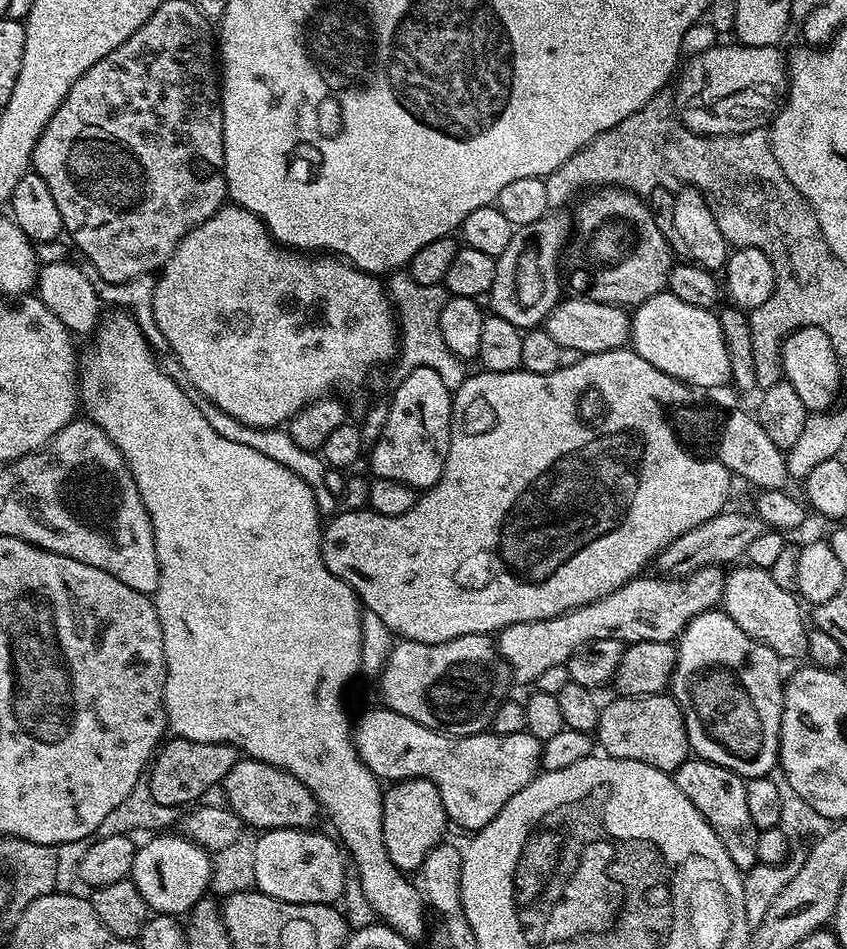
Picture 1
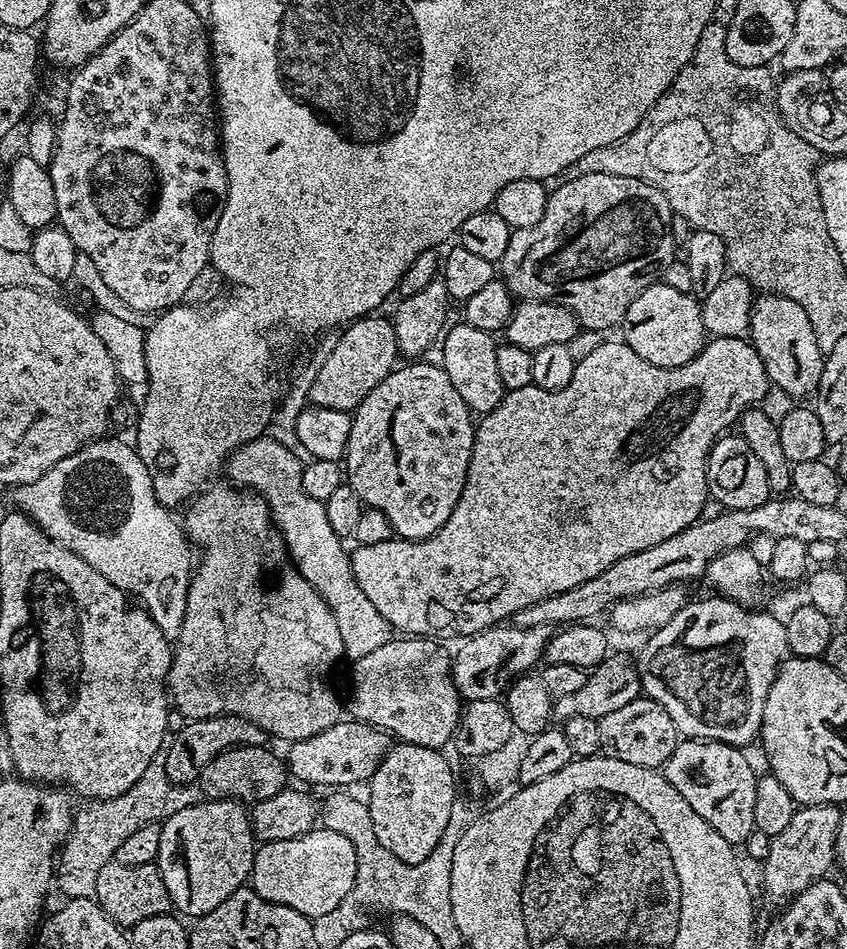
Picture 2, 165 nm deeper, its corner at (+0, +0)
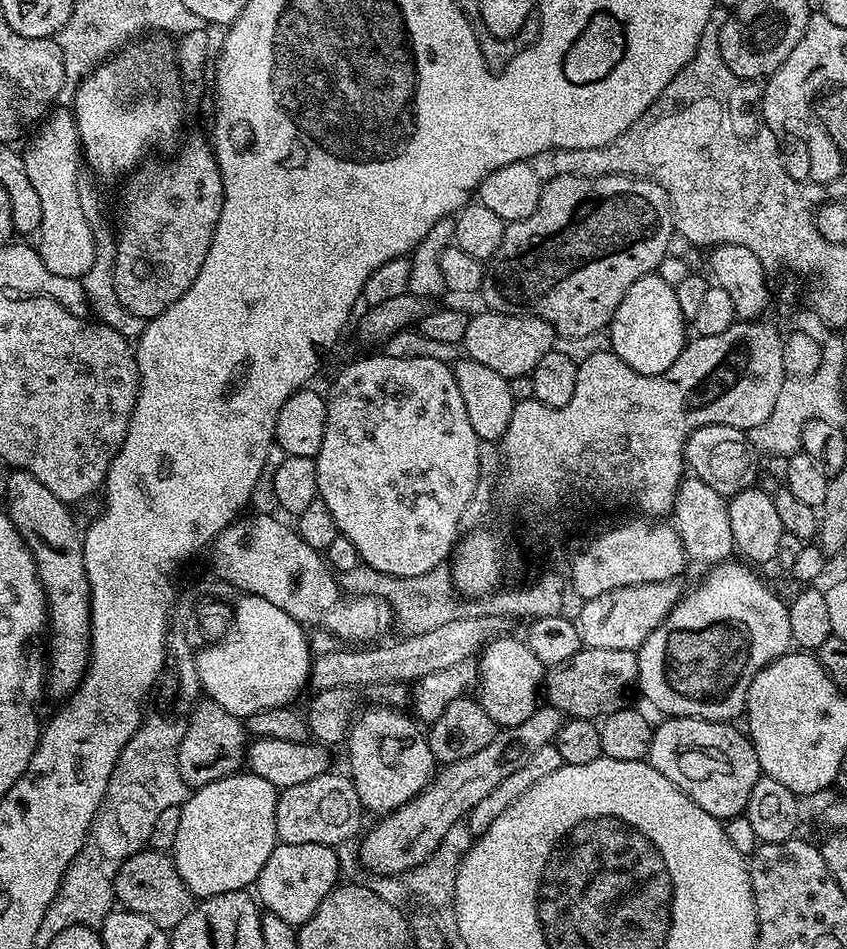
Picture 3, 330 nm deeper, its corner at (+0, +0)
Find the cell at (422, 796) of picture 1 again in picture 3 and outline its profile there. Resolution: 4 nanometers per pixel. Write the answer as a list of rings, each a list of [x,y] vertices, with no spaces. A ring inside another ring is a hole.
[[[368,708],[362,712],[353,719],[346,737],[352,785],[365,813],[397,812],[423,792],[436,775],[438,762],[430,750],[427,735],[411,715],[403,716],[392,708]]]

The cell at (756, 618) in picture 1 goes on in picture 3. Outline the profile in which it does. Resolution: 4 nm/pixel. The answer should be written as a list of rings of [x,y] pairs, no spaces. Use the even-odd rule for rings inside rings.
[[[689,475],[680,481],[670,520],[689,561],[697,560],[700,564],[715,566],[725,563],[731,557],[728,555],[733,555],[734,534],[730,534],[728,500],[720,496],[718,490],[706,486],[706,482],[702,482],[698,477]]]

